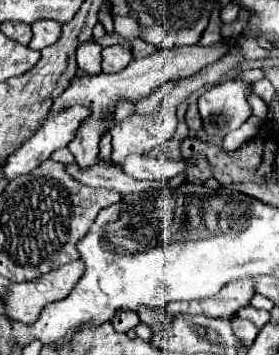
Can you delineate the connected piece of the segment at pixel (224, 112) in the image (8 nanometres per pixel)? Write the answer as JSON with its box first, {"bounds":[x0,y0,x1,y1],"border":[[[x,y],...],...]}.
{"bounds":[198,81,250,137],"border":[[[224,81],[208,89],[198,99],[204,131],[224,137],[234,127],[240,127],[250,117],[250,105],[246,101],[248,91],[250,83],[246,81]]]}

